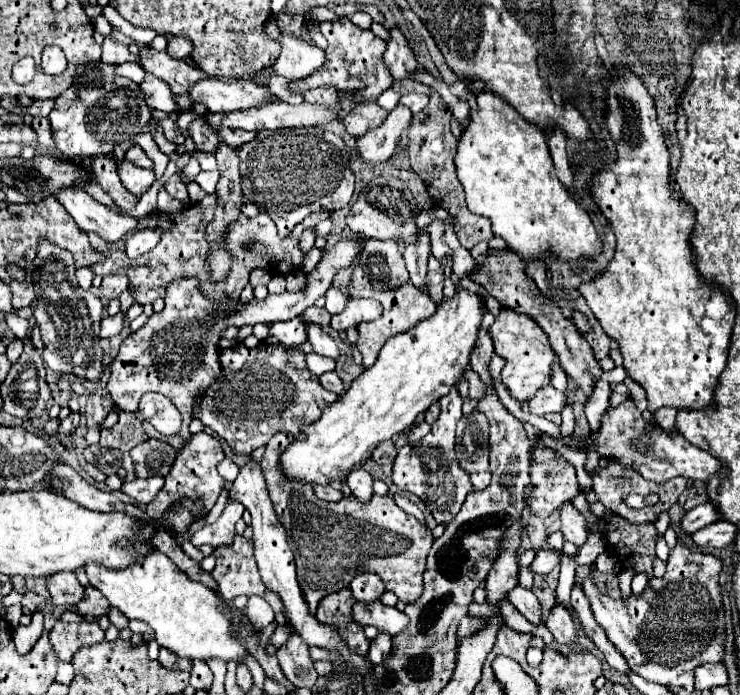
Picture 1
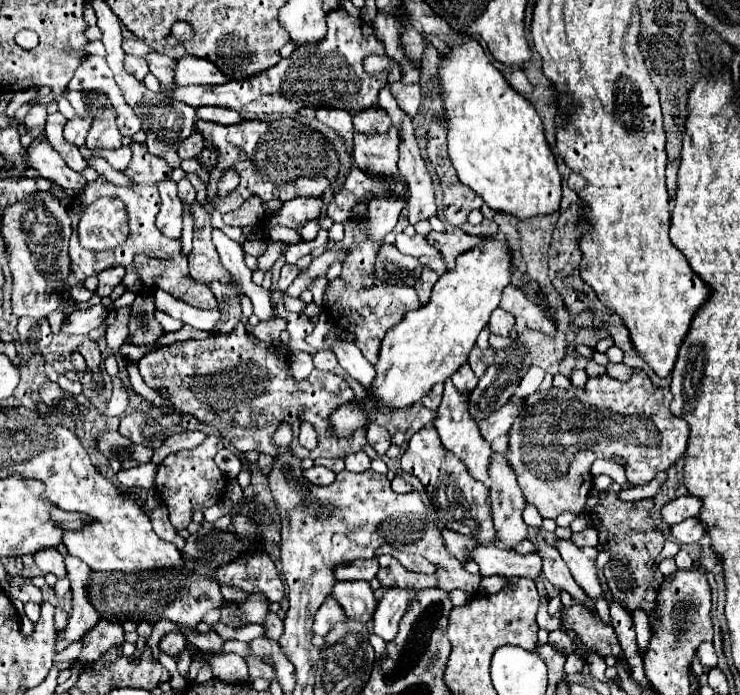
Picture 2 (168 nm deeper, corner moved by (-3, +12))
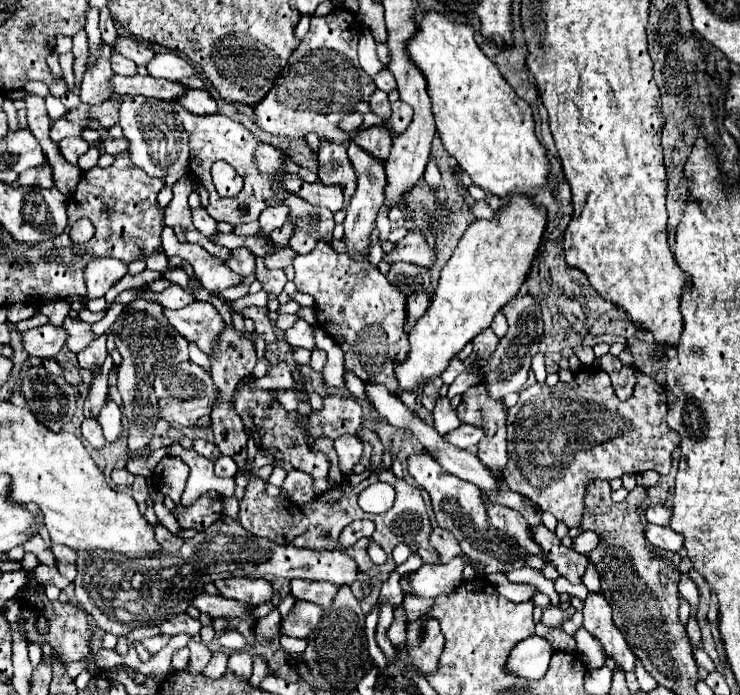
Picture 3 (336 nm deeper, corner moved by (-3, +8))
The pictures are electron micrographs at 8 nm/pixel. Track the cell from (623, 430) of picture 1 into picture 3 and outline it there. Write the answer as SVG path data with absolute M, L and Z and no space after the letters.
M585 368L581 372L575 374L575 380L571 384L565 384L565 382L559 382L555 384L553 388L547 386L547 384L533 384L525 390L521 390L519 394L519 400L513 408L509 408L509 416L507 416L507 454L509 454L509 462L507 462L507 468L505 468L505 482L509 486L509 490L513 492L519 492L523 496L527 496L529 500L533 500L543 512L551 512L559 522L565 522L569 528L573 526L579 526L581 520L583 520L583 498L585 498L585 488L591 480L595 478L603 478L603 480L611 480L611 478L621 478L623 474L641 474L641 472L647 472L647 470L655 470L659 472L661 476L667 476L669 468L671 468L671 454L673 450L679 446L681 438L675 430L671 430L665 422L667 418L667 394L665 394L665 388L661 384L657 384L651 376L643 374L643 372L637 372L637 382L635 382L635 392L629 400L619 400L613 392L613 386L611 386L611 380L609 376L603 372L603 370L595 370L595 368Z

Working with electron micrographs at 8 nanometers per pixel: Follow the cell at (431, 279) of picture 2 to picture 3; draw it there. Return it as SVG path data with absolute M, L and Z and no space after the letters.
M415 292L409 300L407 300L407 332L417 324L417 320L425 314L425 310L429 308L429 300L431 296L427 292Z

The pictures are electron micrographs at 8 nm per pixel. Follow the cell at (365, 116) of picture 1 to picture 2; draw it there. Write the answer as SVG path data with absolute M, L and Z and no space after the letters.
M371 108L355 114L353 126L355 126L355 132L361 132L361 134L383 134L391 128L391 120L381 108Z

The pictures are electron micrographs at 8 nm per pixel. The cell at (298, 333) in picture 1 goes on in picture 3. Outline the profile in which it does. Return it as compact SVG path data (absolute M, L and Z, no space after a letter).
M197 208L193 210L193 224L195 228L205 236L205 238L211 238L215 236L219 230L217 230L217 222L205 212L205 208Z

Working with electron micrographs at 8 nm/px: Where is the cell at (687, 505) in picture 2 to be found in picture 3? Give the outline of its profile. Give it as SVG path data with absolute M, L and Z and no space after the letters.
M657 504L657 506L649 506L649 508L647 508L645 518L647 518L647 522L651 522L651 524L667 526L667 524L671 522L671 514L673 514L673 512L671 512L671 508Z

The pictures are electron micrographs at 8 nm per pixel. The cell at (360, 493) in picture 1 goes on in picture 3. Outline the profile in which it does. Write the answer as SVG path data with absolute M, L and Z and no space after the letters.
M341 436L333 442L337 456L339 456L339 470L343 476L353 474L353 466L359 464L361 452L363 452L363 442L353 436Z

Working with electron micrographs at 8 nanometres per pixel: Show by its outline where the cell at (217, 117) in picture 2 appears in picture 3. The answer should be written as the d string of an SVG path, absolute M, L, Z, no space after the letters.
M191 88L191 92L185 92L185 96L179 96L179 104L195 116L215 116L215 114L219 114L217 102L205 90Z

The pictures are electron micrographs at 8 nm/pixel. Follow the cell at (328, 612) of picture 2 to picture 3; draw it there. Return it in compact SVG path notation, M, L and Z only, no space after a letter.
M297 600L293 610L283 618L281 634L307 638L317 628L321 618L323 618L323 608L319 608L317 604L307 604L303 600Z

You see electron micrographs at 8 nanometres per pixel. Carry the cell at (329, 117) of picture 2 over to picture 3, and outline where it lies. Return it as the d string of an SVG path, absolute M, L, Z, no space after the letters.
M323 140L319 144L319 180L323 184L341 184L345 190L345 206L347 200L355 192L357 176L351 166L351 160L347 158L347 142L331 142Z

